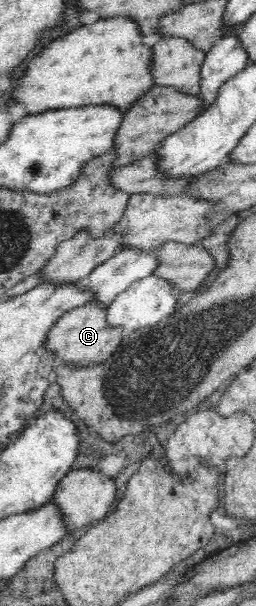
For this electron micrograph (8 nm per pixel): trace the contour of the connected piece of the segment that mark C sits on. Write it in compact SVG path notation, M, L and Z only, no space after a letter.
M89 303L73 309L60 317L59 321L51 327L43 341L47 356L55 357L63 368L82 369L95 368L103 361L110 359L112 353L123 343L125 332L120 328L111 328L107 324L107 309Z

